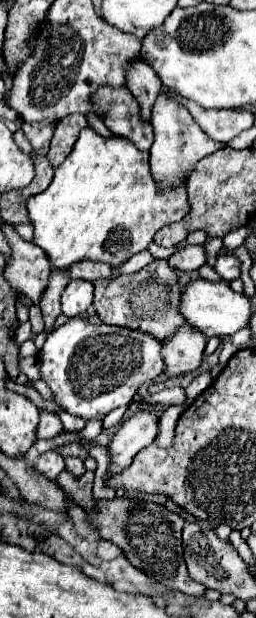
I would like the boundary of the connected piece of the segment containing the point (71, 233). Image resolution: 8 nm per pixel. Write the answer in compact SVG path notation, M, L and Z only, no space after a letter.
M83 128L71 154L61 166L55 168L53 182L47 186L47 190L27 200L27 210L35 230L33 244L45 250L55 268L65 270L79 260L97 260L117 268L123 264L123 260L129 260L133 254L145 250L159 228L179 222L189 212L189 202L187 186L183 182L159 190L159 184L151 174L147 154L139 152L131 140L123 136L105 138L93 128Z

